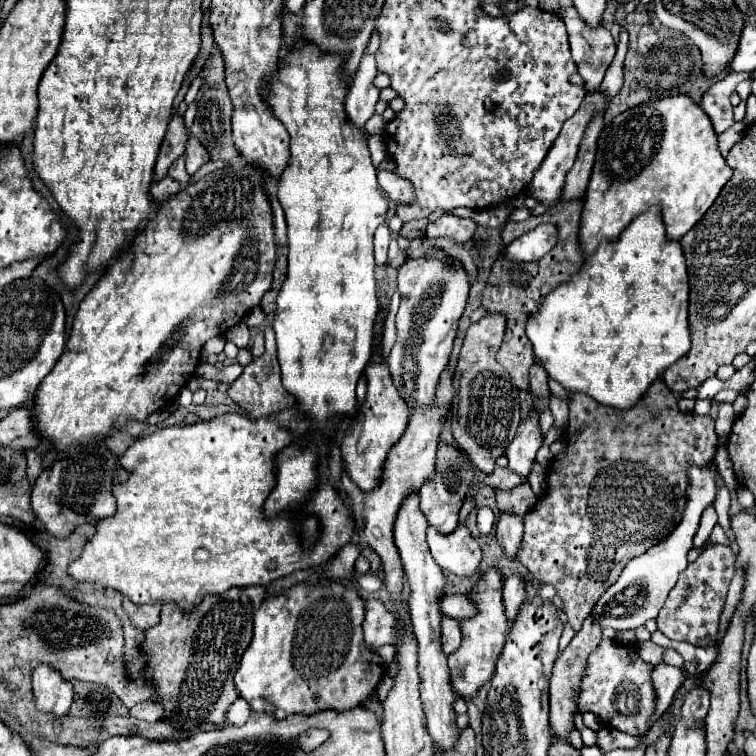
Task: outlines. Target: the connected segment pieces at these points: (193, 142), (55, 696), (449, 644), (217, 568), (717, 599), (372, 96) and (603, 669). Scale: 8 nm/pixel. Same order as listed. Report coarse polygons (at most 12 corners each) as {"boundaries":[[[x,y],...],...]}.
{"boundaries":[[[188,138],[184,158],[190,176],[210,160],[196,138]],[[50,666],[32,674],[34,704],[54,718],[70,712],[74,692]],[[442,618],[442,646],[446,654],[462,644],[460,624]],[[222,414],[144,434],[76,584],[192,612],[350,542],[320,486],[264,520],[286,424]],[[710,544],[680,574],[658,630],[710,646],[734,576],[734,552]],[[364,54],[344,102],[348,122],[364,134],[380,90],[374,56]],[[602,640],[580,712],[642,736],[656,710],[652,664],[636,644]]]}

